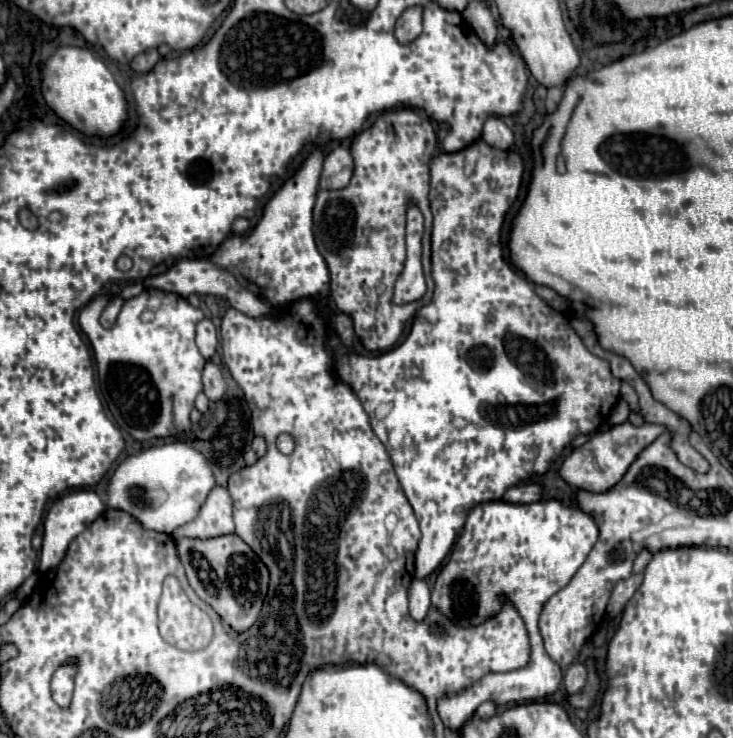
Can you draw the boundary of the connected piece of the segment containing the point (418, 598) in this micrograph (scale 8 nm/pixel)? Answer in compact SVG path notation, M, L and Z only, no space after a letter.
M414 580L408 592L410 598L410 614L414 620L424 620L426 612L430 608L430 590L424 580Z

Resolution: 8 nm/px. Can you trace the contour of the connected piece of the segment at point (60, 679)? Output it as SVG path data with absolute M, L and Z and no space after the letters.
M76 658L66 660L52 676L52 698L60 706L68 706L74 690L74 676L76 676Z

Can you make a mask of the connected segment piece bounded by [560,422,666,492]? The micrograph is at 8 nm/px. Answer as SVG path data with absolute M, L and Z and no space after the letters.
M630 422L612 426L610 430L592 436L584 446L576 448L564 460L564 464L560 468L560 476L574 488L588 490L588 492L606 492L622 480L622 476L626 474L630 464L638 458L638 454L646 446L650 446L664 430L666 430L664 426L648 424L648 422L644 422L642 426L634 426Z

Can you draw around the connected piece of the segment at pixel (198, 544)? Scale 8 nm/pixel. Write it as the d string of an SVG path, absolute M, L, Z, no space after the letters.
M236 534L206 540L180 538L176 540L176 548L194 592L236 632L248 630L256 622L268 590L268 568L252 548Z

